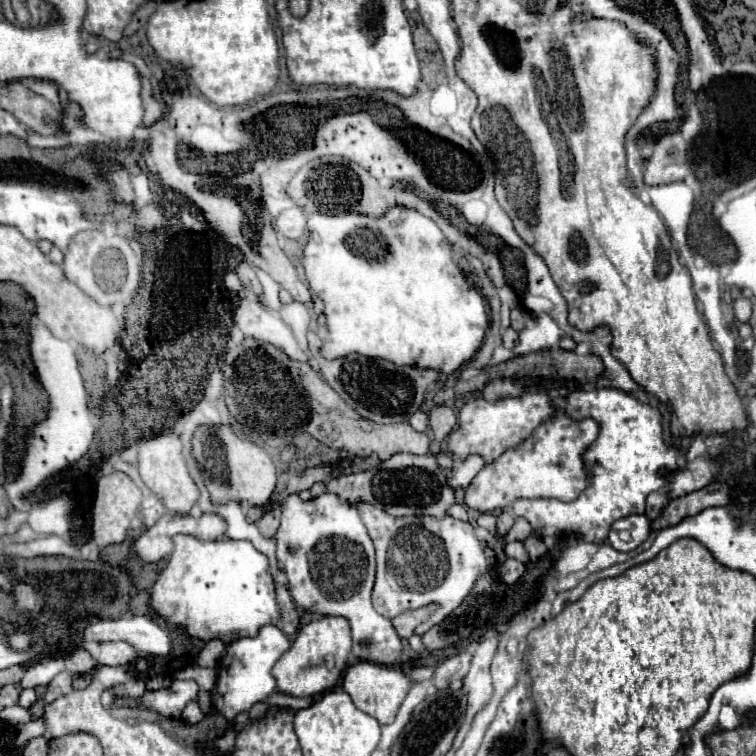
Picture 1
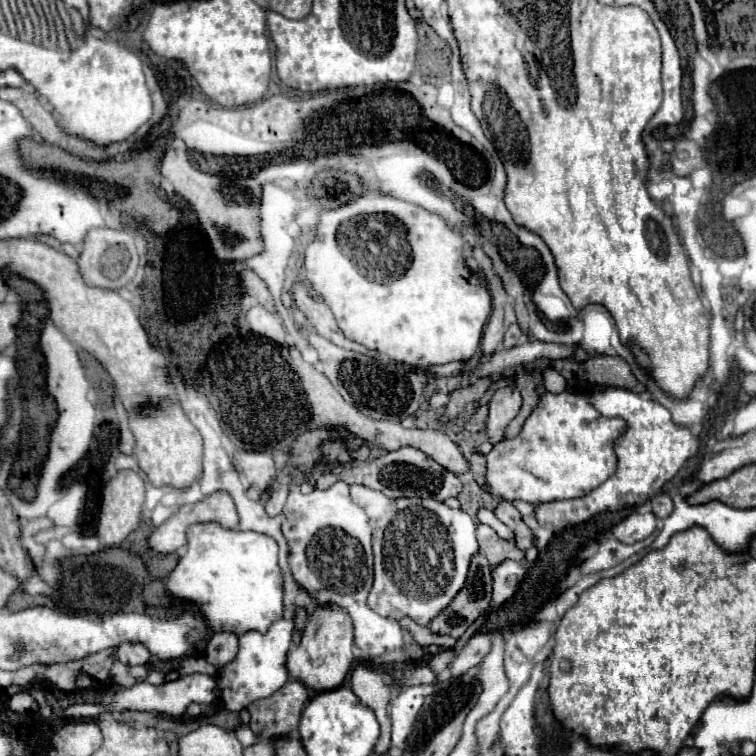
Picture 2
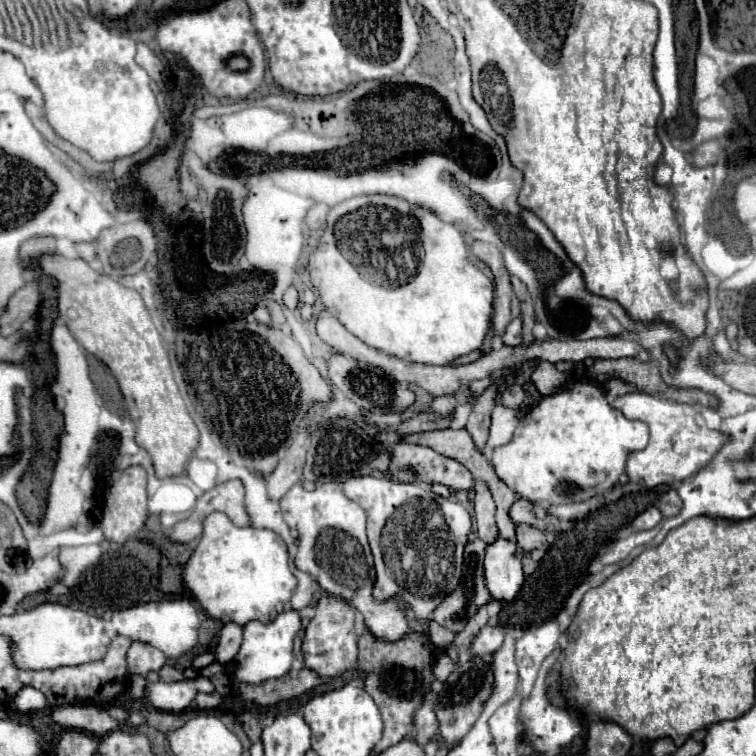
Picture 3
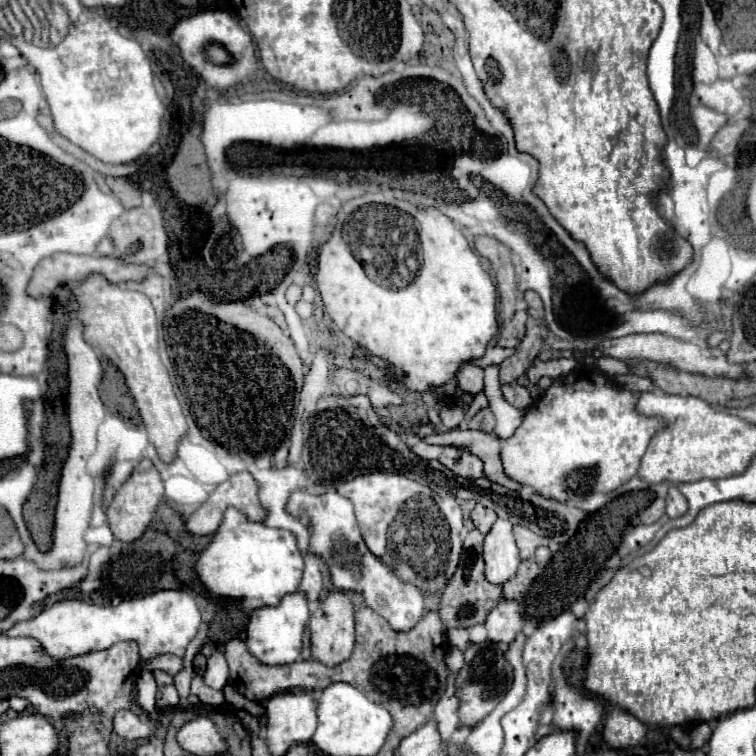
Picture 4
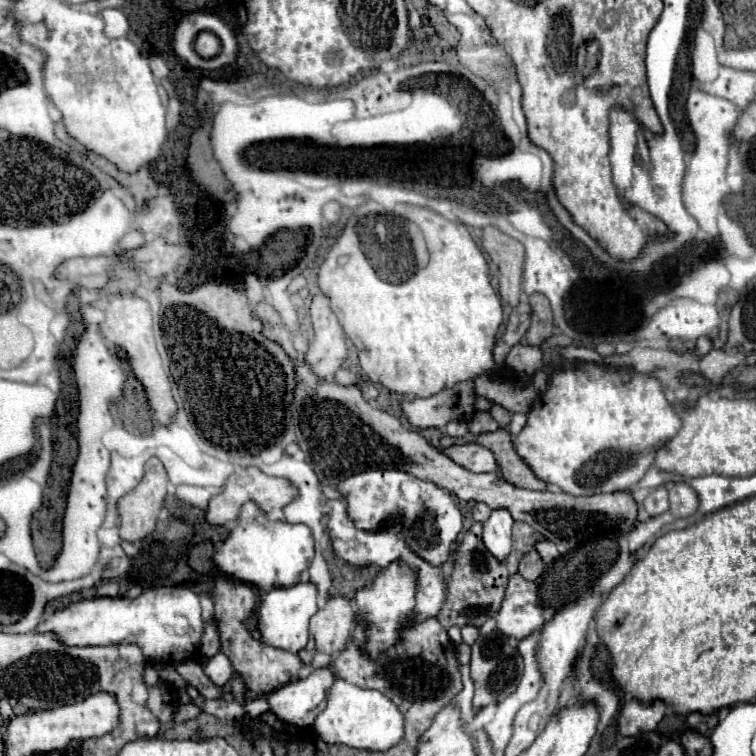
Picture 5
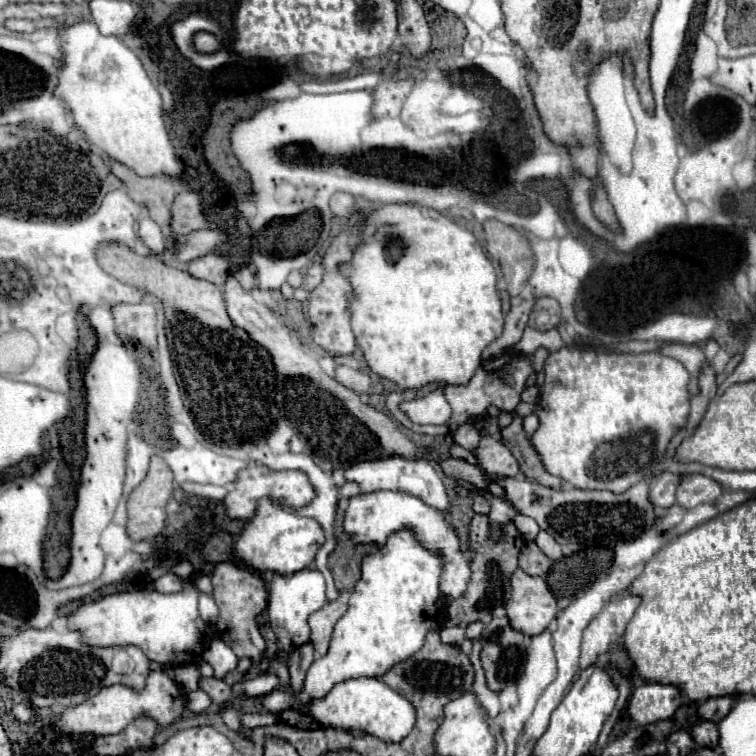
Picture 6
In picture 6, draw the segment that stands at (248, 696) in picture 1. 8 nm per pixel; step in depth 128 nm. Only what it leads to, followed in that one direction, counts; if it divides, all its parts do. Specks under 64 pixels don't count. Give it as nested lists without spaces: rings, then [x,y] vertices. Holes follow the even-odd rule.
[[[304,568],[300,572],[294,572],[290,576],[272,574],[270,580],[270,596],[268,596],[268,620],[270,628],[274,630],[276,638],[280,640],[284,650],[294,650],[310,640],[310,626],[308,616],[316,610],[320,610],[326,604],[326,582],[320,570]]]

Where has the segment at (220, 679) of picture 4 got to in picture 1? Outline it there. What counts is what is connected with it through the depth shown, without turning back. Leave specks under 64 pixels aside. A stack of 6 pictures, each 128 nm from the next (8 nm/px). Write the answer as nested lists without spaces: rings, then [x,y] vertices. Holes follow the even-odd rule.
[[[174,680],[170,688],[160,690],[146,690],[138,698],[138,706],[162,714],[166,718],[178,720],[184,706],[192,700],[198,700],[200,686],[194,680]],[[36,718],[34,722],[28,722],[28,724],[20,726],[14,744],[16,744],[16,746],[24,746],[28,740],[32,740],[32,738],[36,738],[36,736],[42,736],[42,734],[44,734],[44,728],[46,728],[44,718]]]

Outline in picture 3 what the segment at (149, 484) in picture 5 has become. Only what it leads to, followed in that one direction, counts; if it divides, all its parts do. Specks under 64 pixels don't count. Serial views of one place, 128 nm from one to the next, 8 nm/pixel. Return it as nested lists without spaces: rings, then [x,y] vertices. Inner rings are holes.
[[[130,466],[126,468],[120,478],[116,480],[116,484],[110,488],[110,494],[106,498],[106,506],[104,506],[104,516],[102,516],[102,532],[108,540],[124,544],[126,540],[130,540],[132,536],[136,536],[136,532],[144,526],[148,518],[148,494],[146,494],[146,470],[142,466]]]

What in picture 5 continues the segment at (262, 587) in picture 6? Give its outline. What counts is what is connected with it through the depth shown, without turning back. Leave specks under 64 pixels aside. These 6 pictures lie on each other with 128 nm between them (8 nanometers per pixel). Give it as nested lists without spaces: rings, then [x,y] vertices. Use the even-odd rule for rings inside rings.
[[[218,576],[214,580],[214,618],[220,632],[220,650],[232,660],[232,666],[244,678],[246,688],[258,696],[264,696],[298,678],[298,668],[302,668],[302,662],[292,652],[272,648],[262,640],[252,638],[252,634],[244,626],[244,620],[252,616],[256,604],[258,596],[252,584],[238,582],[228,576]]]

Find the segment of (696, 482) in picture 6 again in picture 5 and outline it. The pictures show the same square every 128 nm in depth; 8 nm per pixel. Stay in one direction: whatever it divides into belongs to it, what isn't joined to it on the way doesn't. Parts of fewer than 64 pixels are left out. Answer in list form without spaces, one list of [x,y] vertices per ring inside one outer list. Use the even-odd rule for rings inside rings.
[[[686,482],[670,484],[670,512],[676,518],[688,518],[698,508],[698,496],[692,486]]]

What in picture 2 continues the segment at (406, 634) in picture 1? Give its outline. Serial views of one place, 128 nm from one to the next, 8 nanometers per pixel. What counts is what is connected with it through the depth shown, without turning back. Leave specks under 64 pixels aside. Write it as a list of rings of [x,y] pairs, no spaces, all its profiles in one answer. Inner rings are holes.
[[[402,618],[400,626],[402,626],[402,630],[408,630],[420,646],[444,646],[444,648],[452,648],[456,644],[456,640],[452,636],[448,640],[444,640],[444,636],[436,636],[428,626],[418,626],[412,618]]]

